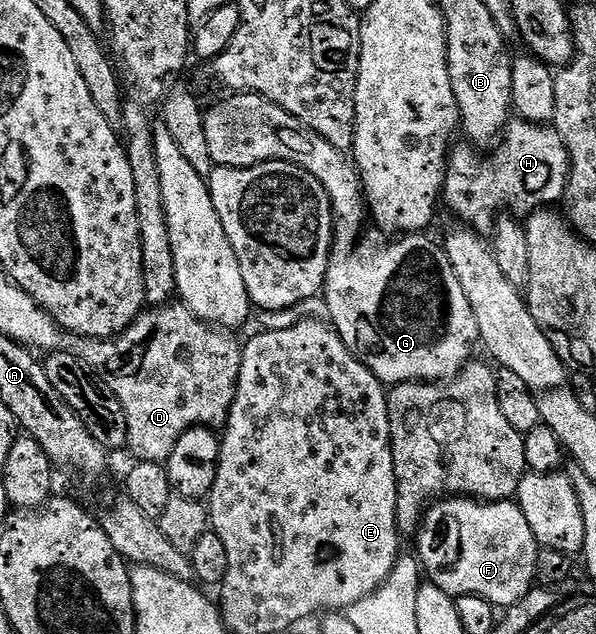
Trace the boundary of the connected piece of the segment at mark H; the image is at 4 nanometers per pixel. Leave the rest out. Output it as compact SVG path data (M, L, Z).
M520 118L510 119L503 139L492 149L494 152L482 160L477 153L480 151L472 143L464 143L450 151L443 204L463 223L469 224L465 226L472 231L492 233L498 215L506 210L514 217L525 218L546 206L556 205L553 203L564 197L565 187L569 185L569 152L556 128Z

